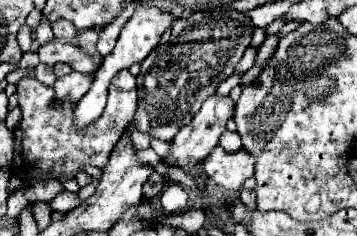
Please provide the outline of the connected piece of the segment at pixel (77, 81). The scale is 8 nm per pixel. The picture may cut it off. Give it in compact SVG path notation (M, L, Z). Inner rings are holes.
M71 72L71 74L63 76L63 78L57 78L57 82L55 82L53 88L55 88L57 94L71 94L71 96L63 98L63 102L77 104L85 96L87 88L91 88L91 80L93 78L95 78L95 72L91 72L91 74Z

